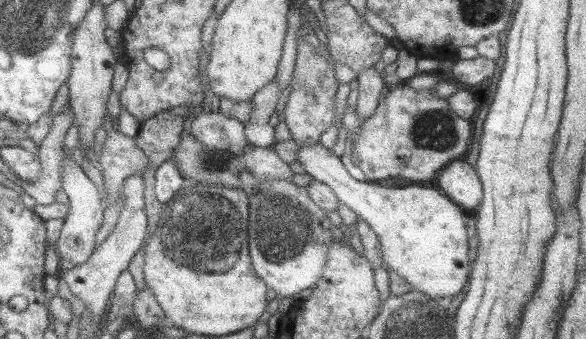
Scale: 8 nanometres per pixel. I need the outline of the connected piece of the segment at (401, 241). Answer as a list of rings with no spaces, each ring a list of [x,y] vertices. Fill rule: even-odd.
[[[303,143],[299,144],[301,145],[301,148],[298,152],[298,161],[305,169],[305,173],[312,175],[312,177],[314,177],[317,181],[324,183],[326,186],[330,186],[330,189],[332,189],[336,197],[338,197],[339,204],[347,206],[352,211],[356,212],[357,216],[363,221],[366,221],[366,224],[370,225],[370,228],[377,233],[380,249],[382,249],[381,267],[386,269],[388,273],[390,270],[399,273],[413,287],[414,290],[427,293],[434,299],[452,299],[454,295],[462,291],[462,287],[464,287],[464,285],[466,285],[466,281],[468,281],[468,274],[472,270],[470,266],[471,260],[469,259],[468,254],[470,251],[468,245],[468,231],[466,230],[468,217],[466,213],[464,213],[464,208],[454,203],[450,197],[444,195],[444,193],[439,190],[438,187],[434,187],[434,185],[432,185],[432,187],[424,187],[424,185],[410,185],[410,187],[388,187],[379,185],[377,182],[358,181],[358,179],[352,177],[348,170],[344,168],[344,164],[342,164],[340,157],[336,156],[332,150],[326,149],[326,146],[322,145],[321,143],[317,143],[316,145],[304,145]]]

